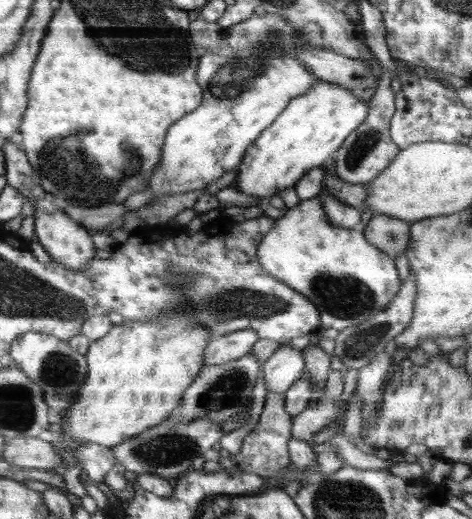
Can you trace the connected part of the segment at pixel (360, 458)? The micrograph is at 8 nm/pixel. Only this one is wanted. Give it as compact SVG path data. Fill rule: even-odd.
M334 436L328 441L330 444L336 446L336 452L342 460L344 467L358 468L360 470L382 470L388 469L391 465L397 462L396 457L393 459L381 459L374 456L373 453L366 454L358 447L354 447L352 443L344 436Z

